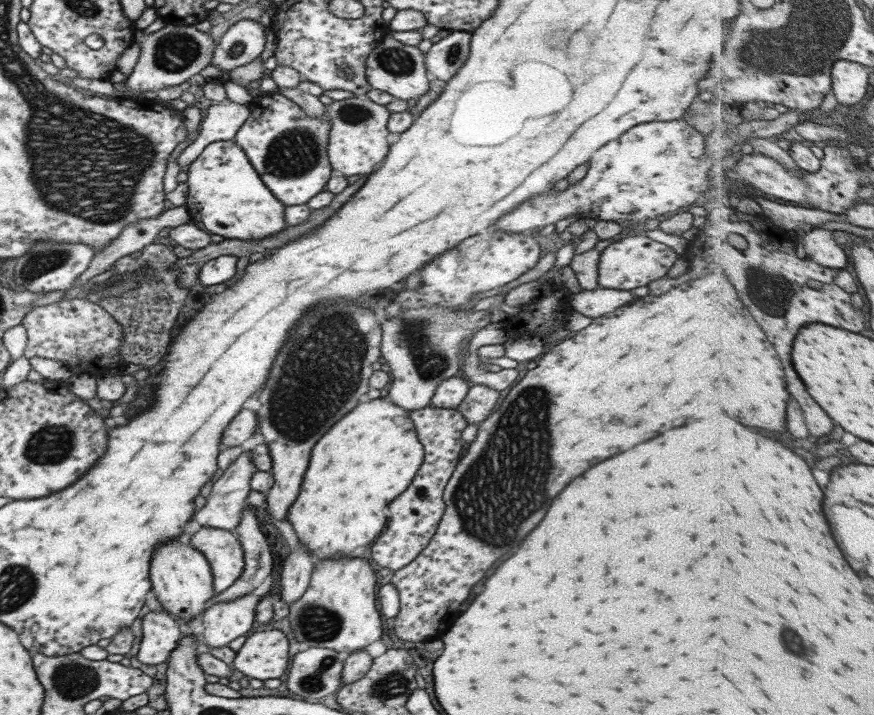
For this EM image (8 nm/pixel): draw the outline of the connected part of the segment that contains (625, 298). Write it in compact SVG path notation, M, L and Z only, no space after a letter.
M599 286L594 290L583 290L573 294L569 297L567 305L572 306L574 310L581 312L584 316L598 318L598 316L606 316L606 314L614 312L616 308L630 304L636 297L631 291Z

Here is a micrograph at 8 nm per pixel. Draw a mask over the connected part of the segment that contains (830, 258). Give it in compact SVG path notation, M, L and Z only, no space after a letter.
M818 228L802 236L807 257L820 262L822 266L842 270L850 264L850 255L838 244L836 232Z

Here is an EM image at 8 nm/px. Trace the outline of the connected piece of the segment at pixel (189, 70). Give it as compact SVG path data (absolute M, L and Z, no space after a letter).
M178 23L166 24L160 30L144 34L144 29L137 29L135 42L140 44L140 56L133 68L132 73L126 80L128 91L120 95L122 99L140 101L141 94L146 91L154 92L181 85L192 76L202 72L206 66L211 64L214 49L218 39L212 33L196 29L194 25L183 25Z

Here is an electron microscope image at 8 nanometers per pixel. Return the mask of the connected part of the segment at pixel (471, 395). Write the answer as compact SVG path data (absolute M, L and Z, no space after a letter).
M475 384L470 387L466 398L458 406L460 414L467 420L467 424L479 424L492 414L500 398L499 392L486 385Z

